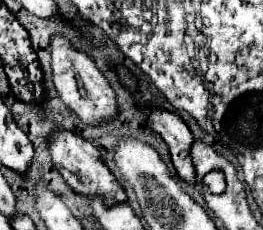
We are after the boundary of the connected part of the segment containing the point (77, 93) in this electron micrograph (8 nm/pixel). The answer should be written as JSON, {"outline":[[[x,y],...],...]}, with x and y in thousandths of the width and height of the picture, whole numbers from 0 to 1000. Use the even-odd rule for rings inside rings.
{"outline":[[[236,148],[190,157],[190,209],[198,209],[198,348],[236,443],[266,478],[281,478],[319,539],[380,539],[395,522],[433,513],[449,496],[433,391],[388,330],[388,313],[365,296],[357,261],[335,235],[289,217],[274,183]]]}

